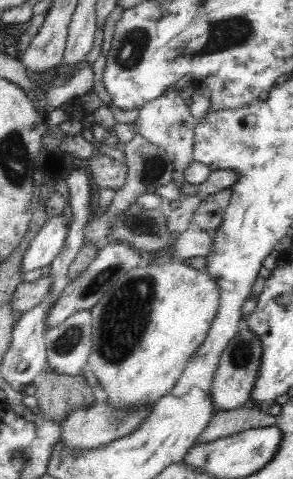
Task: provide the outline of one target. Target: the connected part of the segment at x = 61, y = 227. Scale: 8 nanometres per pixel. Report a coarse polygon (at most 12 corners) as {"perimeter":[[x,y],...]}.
{"perimeter":[[64,214],[47,219],[21,257],[23,273],[53,261],[69,235]]}

